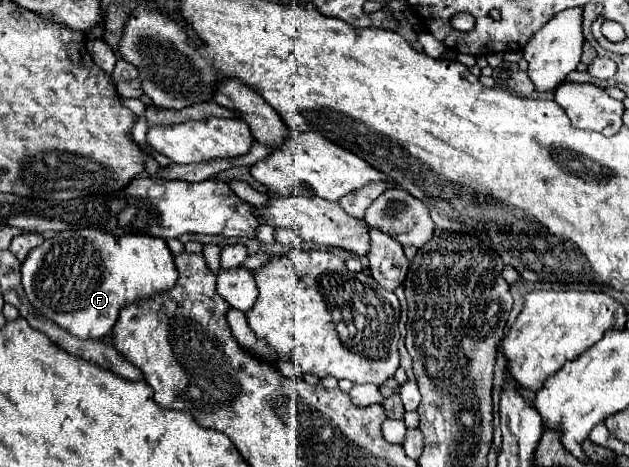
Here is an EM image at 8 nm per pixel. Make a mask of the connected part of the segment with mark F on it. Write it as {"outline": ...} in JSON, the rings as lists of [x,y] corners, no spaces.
{"outline":[[[92,228],[64,230],[46,238],[22,262],[22,288],[28,302],[48,320],[78,338],[102,338],[118,320],[122,306],[172,288],[178,280],[172,252],[154,236],[112,236]]]}

